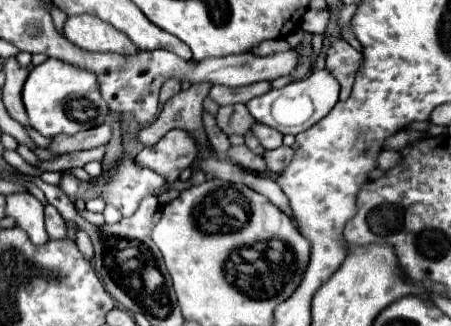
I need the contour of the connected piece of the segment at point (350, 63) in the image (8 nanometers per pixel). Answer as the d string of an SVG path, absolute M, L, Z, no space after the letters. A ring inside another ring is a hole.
M344 39L334 41L332 47L328 49L326 71L330 75L334 75L334 79L340 83L342 101L346 101L350 97L354 75L356 75L356 69L360 67L360 63L362 63L362 53L356 51L354 47L350 47Z

